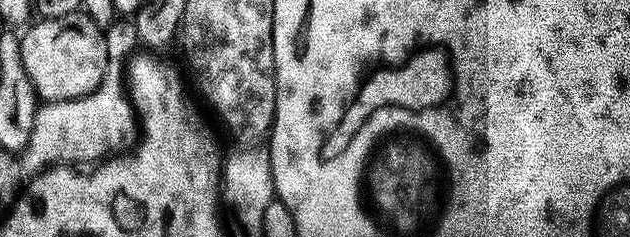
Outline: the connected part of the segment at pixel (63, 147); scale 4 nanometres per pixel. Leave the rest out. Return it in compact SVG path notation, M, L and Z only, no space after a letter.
M116 19L106 26L105 36L107 70L95 91L77 101L44 101L36 108L29 143L17 157L19 172L24 178L30 179L58 163L102 162L112 152L110 149L115 140L122 135L127 125L127 113L129 117L129 99L125 90L125 69L122 64L119 66L119 61L126 62L129 57L127 45L138 46L140 40L131 19Z

